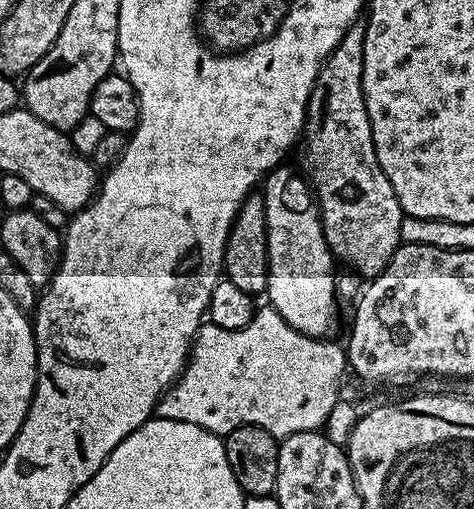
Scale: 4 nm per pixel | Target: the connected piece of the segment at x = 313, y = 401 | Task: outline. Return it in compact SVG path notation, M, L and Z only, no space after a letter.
M269 307L259 308L255 312L252 323L248 323L248 327L237 329L236 331L228 331L221 329L209 323L203 323L198 328L197 335L194 336L194 344L190 346L190 360L187 361L185 369L178 377L178 380L170 386L170 390L165 393L158 401L156 410L157 416L164 419L176 419L180 423L196 423L196 427L204 427L204 431L212 431L219 435L225 435L236 431L236 427L244 427L245 425L258 425L264 431L268 431L273 437L279 439L292 435L293 433L303 433L304 431L318 431L325 426L328 415L332 415L332 407L336 407L336 403L340 400L338 393L342 389L342 376L348 373L348 358L346 350L340 344L337 345L334 339L319 339L309 337L300 331L296 331L286 322L284 315L280 315L280 311Z

